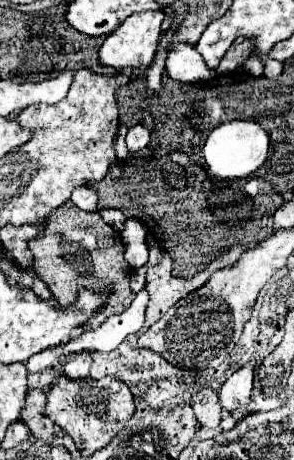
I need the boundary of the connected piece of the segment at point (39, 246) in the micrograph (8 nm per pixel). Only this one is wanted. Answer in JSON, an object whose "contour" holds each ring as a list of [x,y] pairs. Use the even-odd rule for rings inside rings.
{"contour":[[[68,200],[46,216],[44,228],[34,240],[28,242],[28,248],[34,256],[34,270],[60,304],[72,304],[78,288],[102,290],[108,284],[114,284],[108,306],[102,308],[102,312],[98,312],[98,316],[94,316],[94,320],[90,320],[84,330],[98,328],[108,316],[120,314],[132,304],[134,292],[128,286],[132,268],[124,260],[122,238],[100,218],[98,212],[84,212]]]}

